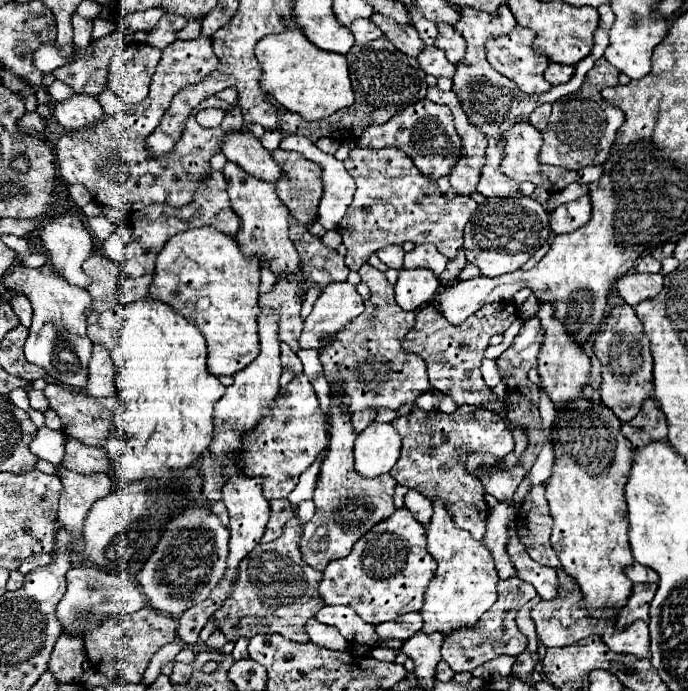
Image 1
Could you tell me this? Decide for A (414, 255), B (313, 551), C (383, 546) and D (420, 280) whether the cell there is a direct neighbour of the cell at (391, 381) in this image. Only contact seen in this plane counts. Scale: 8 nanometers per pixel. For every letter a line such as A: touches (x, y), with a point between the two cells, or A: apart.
A: apart
B: touches (344, 410)
C: apart
D: touches (399, 305)

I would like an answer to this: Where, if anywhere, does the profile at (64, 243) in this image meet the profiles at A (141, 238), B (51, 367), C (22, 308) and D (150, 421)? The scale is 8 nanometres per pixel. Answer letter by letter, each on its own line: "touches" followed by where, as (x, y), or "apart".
A: apart
B: touches (65, 279)
C: apart
D: apart

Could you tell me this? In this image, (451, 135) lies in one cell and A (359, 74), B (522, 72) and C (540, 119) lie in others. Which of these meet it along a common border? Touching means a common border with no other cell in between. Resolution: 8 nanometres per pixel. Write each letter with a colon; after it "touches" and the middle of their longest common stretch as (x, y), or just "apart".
A: touches (388, 119)
B: apart
C: apart

